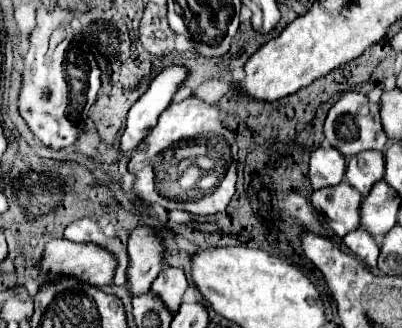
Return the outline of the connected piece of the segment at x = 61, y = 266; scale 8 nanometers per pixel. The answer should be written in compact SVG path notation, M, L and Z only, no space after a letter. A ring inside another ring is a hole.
M54 239L46 245L44 255L42 255L42 273L44 273L44 283L48 281L56 281L58 275L78 275L78 279L84 277L86 283L94 283L96 287L108 287L114 279L114 271L116 271L116 257L114 253L110 253L106 247L98 245L98 243L72 243L66 239Z

